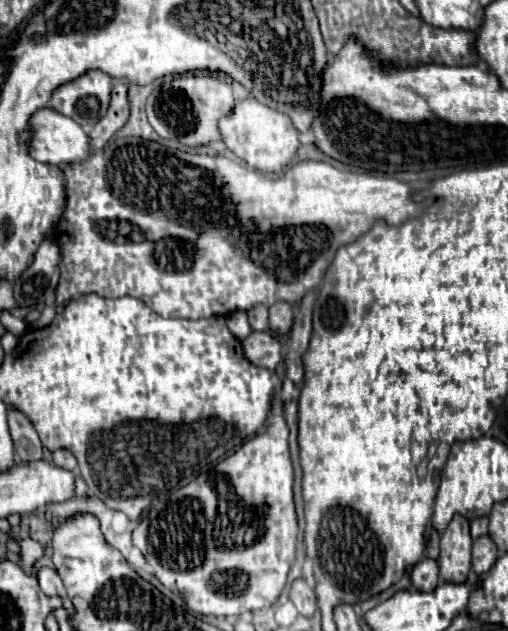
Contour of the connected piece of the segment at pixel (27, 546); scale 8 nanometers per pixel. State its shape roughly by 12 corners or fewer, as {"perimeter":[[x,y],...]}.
{"perimeter":[[19,540],[23,552],[21,566],[29,572],[43,556],[39,542]]}

